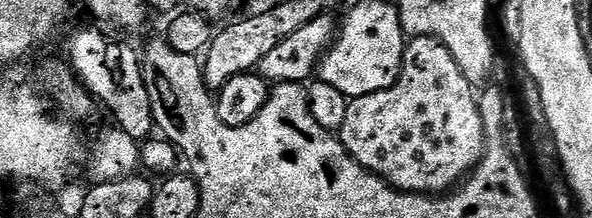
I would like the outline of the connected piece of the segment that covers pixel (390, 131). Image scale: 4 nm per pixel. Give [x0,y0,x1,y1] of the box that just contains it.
[339,37,485,195]

